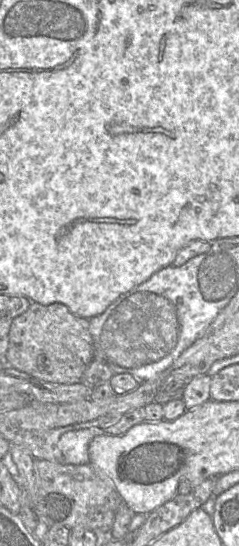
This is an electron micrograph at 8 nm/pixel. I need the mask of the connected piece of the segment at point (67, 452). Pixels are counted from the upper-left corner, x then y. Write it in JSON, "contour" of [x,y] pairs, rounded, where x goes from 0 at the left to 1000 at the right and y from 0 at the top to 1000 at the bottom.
{"contour":[[[368,784],[280,789],[255,797],[243,819],[259,828],[268,848],[285,852],[372,850],[372,813],[406,797],[435,795],[427,786]]]}

